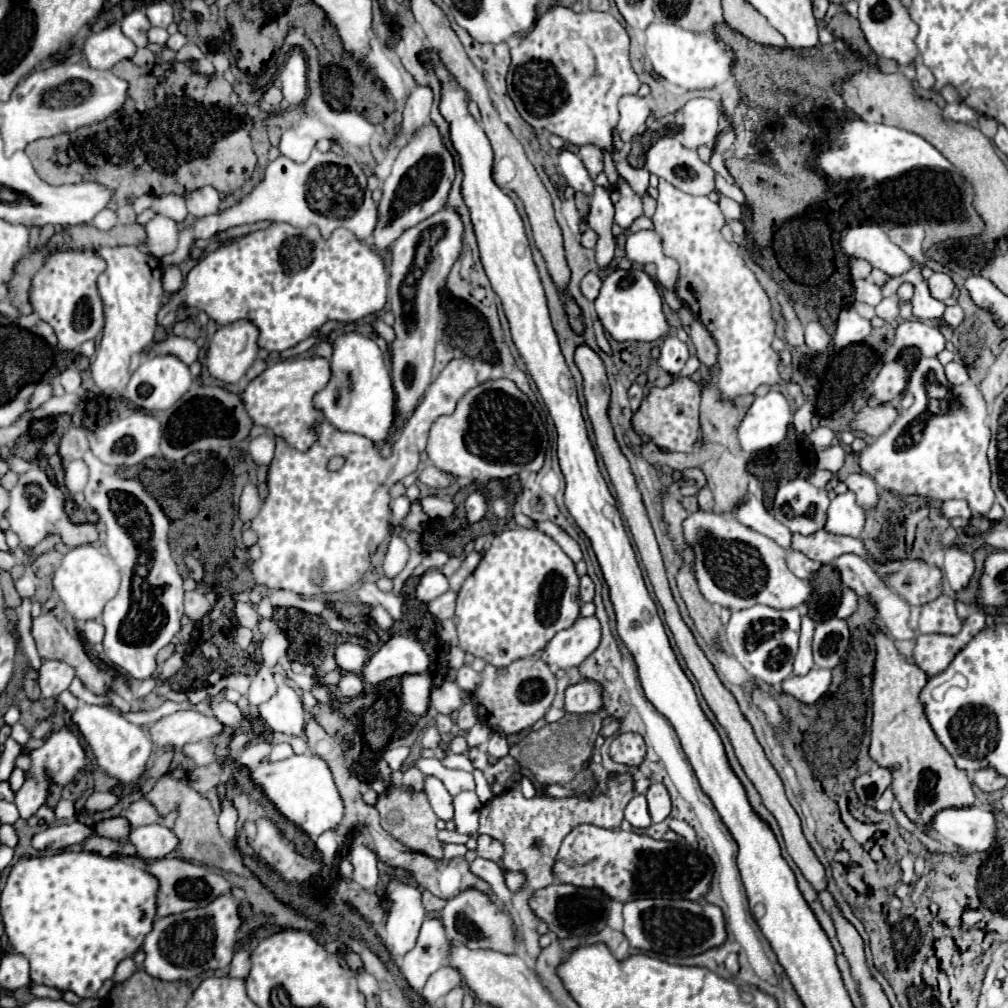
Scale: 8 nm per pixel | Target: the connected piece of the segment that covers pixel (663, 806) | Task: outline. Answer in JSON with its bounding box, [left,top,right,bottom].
[646,784,670,822]

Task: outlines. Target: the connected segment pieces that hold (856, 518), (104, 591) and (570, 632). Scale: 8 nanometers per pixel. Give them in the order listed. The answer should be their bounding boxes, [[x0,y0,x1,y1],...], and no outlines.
[[824,490,864,538],[54,544,120,620],[542,618,600,670]]

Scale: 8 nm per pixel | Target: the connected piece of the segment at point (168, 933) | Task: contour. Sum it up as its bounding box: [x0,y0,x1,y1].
[142,894,242,982]

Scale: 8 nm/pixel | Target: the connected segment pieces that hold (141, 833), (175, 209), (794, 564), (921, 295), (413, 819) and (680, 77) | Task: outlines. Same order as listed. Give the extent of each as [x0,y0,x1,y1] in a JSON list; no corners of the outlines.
[[126,824,178,860],[152,194,186,222],[786,550,822,580],[904,264,946,320],[376,786,444,858],[646,22,736,90]]

